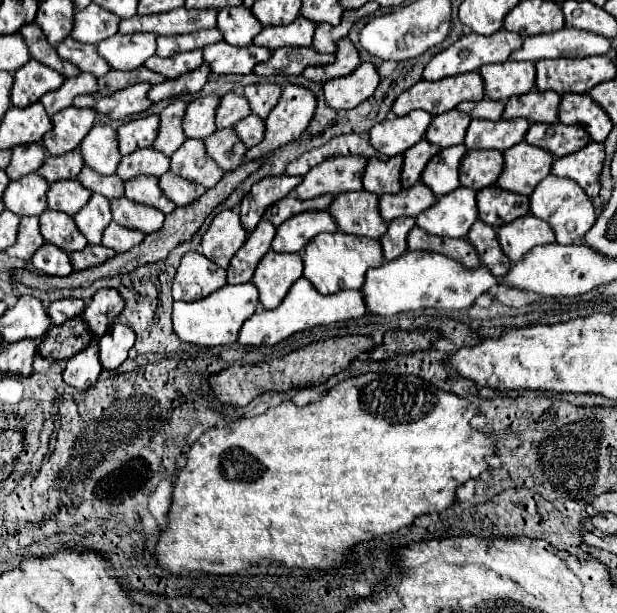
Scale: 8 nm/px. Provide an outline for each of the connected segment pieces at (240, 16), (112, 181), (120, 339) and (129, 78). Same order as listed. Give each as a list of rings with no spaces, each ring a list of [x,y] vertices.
[[[245,5],[221,9],[217,27],[223,33],[223,39],[231,45],[251,45],[253,37],[263,29],[259,19]]]
[[[85,165],[77,179],[83,183],[83,187],[87,187],[93,193],[101,193],[107,199],[123,197],[123,181],[117,175],[101,175]]]
[[[113,323],[99,339],[99,359],[105,369],[117,369],[135,343],[135,333],[123,323]]]
[[[139,67],[139,69],[127,71],[127,73],[119,73],[117,69],[111,69],[107,75],[99,77],[99,93],[101,95],[111,95],[119,89],[125,89],[125,87],[141,83],[141,81],[157,85],[157,83],[163,83],[165,79],[159,77],[157,73],[151,73],[147,67]]]

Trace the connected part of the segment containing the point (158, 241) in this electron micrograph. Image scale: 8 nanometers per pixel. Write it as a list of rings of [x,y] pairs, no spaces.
[[[265,159],[245,161],[239,169],[225,171],[225,175],[221,177],[221,181],[219,181],[215,187],[207,189],[207,191],[205,191],[199,199],[195,199],[191,205],[187,205],[187,207],[175,207],[175,211],[165,217],[161,229],[155,231],[155,233],[151,233],[151,235],[147,235],[141,245],[137,245],[135,249],[131,249],[131,251],[127,251],[127,253],[115,255],[113,259],[109,259],[107,263],[103,263],[103,265],[99,265],[99,267],[91,267],[91,269],[85,269],[85,271],[73,271],[73,273],[67,275],[67,277],[39,277],[37,273],[23,269],[23,271],[15,271],[15,277],[17,277],[21,283],[29,285],[29,287],[39,287],[39,289],[51,291],[51,289],[63,289],[63,287],[85,287],[85,285],[93,283],[93,281],[99,279],[99,277],[115,277],[115,275],[121,275],[121,273],[129,273],[129,271],[141,267],[141,265],[161,261],[161,259],[165,259],[167,253],[169,253],[171,249],[175,249],[179,243],[189,241],[189,239],[197,233],[197,229],[203,225],[205,217],[207,217],[219,203],[223,203],[223,201],[235,191],[235,187],[237,187],[239,183],[243,183],[251,173],[255,173],[255,171],[263,165],[263,161],[265,161]]]

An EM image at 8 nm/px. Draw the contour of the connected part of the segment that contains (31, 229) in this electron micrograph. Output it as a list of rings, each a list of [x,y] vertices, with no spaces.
[[[23,217],[19,223],[19,233],[17,233],[17,241],[13,247],[9,247],[5,253],[29,261],[33,257],[33,253],[45,243],[41,231],[39,231],[39,217]]]

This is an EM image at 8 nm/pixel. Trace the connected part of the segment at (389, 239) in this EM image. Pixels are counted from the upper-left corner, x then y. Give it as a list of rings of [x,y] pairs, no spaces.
[[[399,217],[389,223],[387,233],[379,239],[383,245],[383,255],[387,261],[401,257],[407,251],[407,233],[415,227],[413,217]]]

